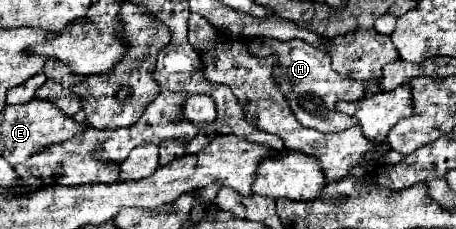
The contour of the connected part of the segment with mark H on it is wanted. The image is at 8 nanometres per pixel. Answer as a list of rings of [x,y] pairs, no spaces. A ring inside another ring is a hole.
[[[272,38],[250,40],[248,50],[260,58],[274,56],[274,66],[272,66],[274,84],[278,84],[278,90],[286,96],[290,110],[294,112],[294,116],[298,118],[298,122],[302,126],[316,128],[322,132],[342,132],[342,130],[358,124],[356,118],[338,114],[334,110],[334,106],[340,100],[360,100],[364,96],[364,84],[358,80],[342,78],[338,72],[334,72],[330,66],[328,52],[320,52],[304,40],[280,42],[280,40],[272,40]]]

